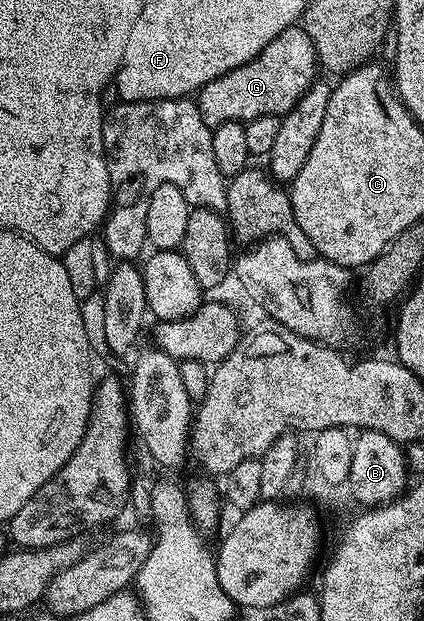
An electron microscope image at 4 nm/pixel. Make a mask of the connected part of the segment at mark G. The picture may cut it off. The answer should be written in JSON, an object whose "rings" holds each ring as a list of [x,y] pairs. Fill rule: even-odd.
{"rings":[[[288,26],[260,50],[260,54],[238,64],[236,70],[223,72],[220,78],[208,82],[196,93],[200,118],[212,130],[224,122],[241,124],[261,116],[283,117],[300,102],[316,79],[320,65],[312,38],[300,26]]]}

